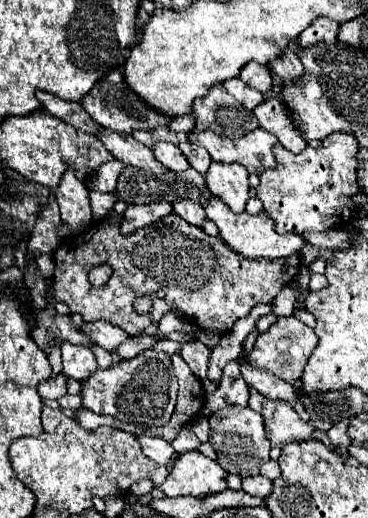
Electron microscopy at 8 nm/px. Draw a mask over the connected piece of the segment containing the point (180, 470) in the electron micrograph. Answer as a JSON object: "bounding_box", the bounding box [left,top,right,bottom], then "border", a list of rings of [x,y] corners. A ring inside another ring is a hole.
{"bounding_box":[160,450,226,496],"border":[[[198,450],[184,452],[176,458],[160,490],[166,496],[196,496],[220,492],[226,486],[226,470]]]}

